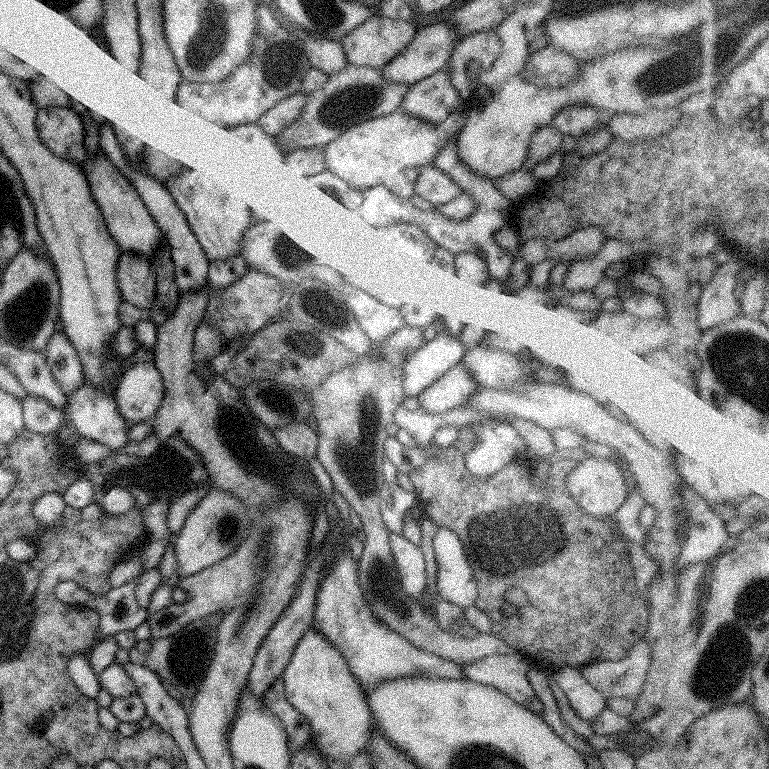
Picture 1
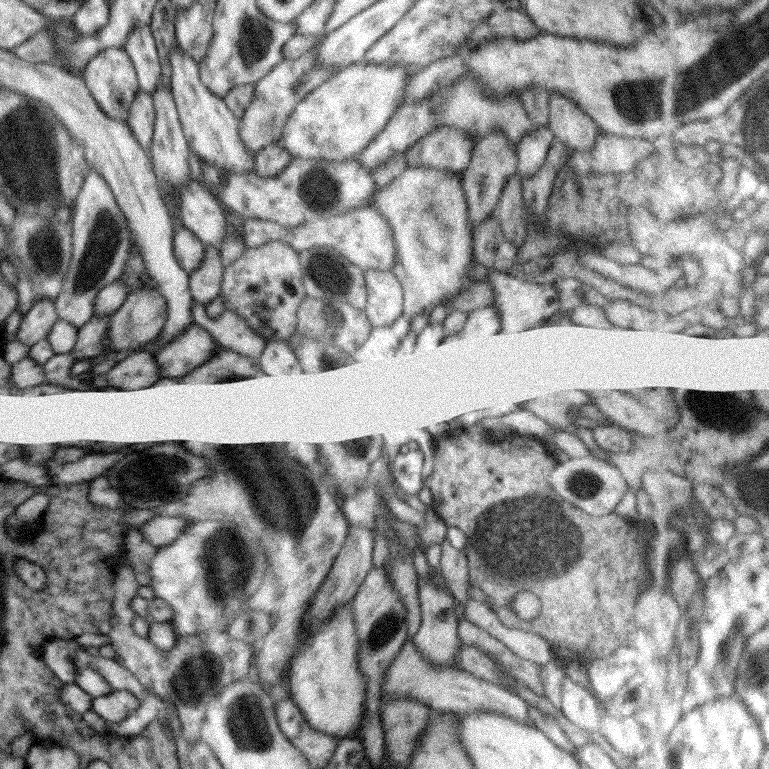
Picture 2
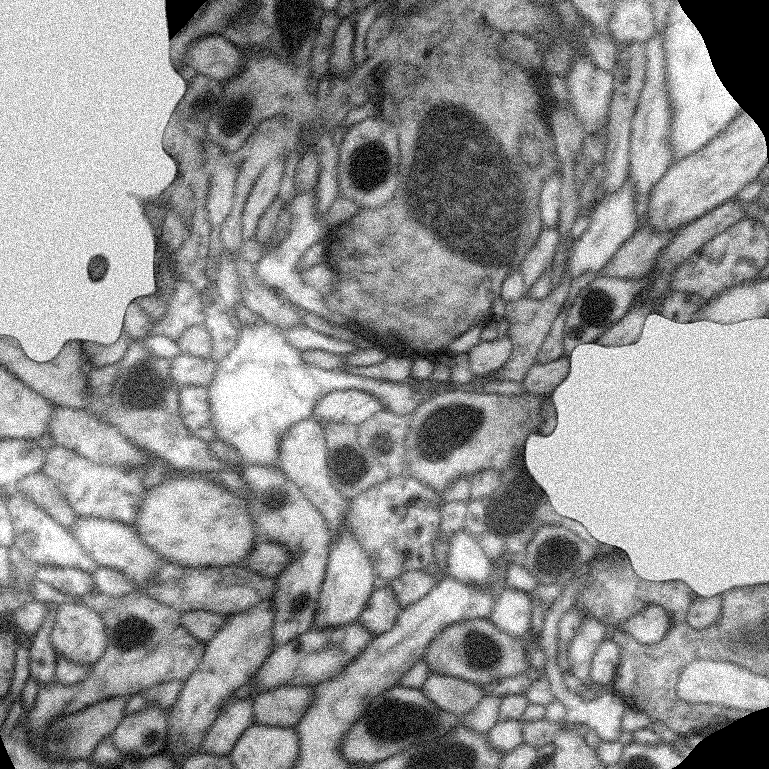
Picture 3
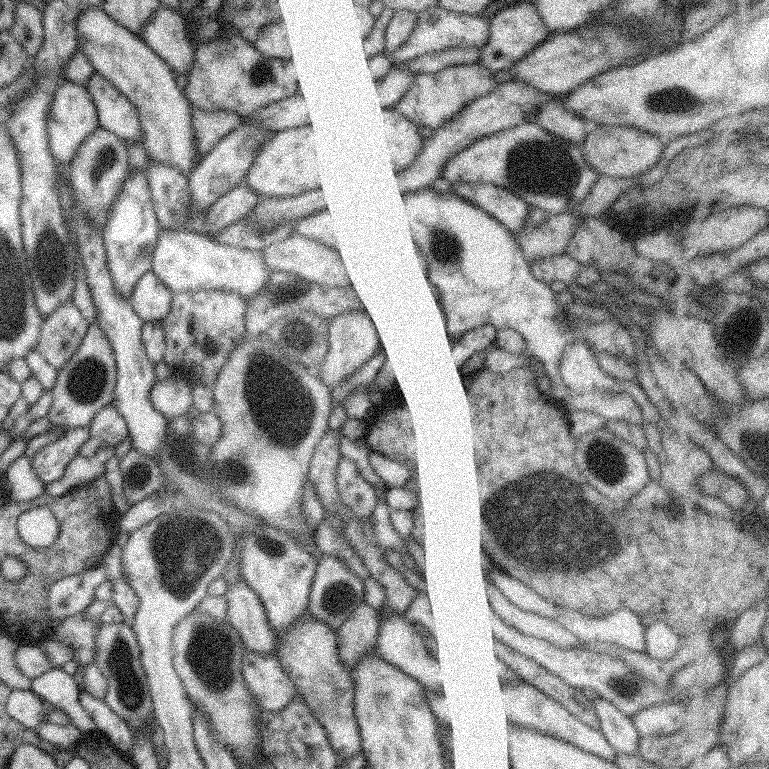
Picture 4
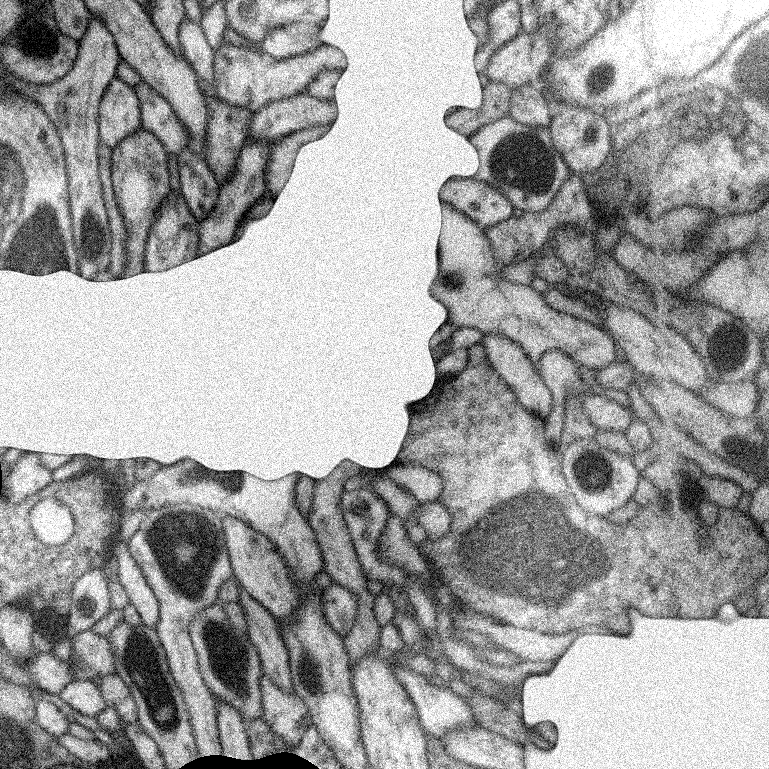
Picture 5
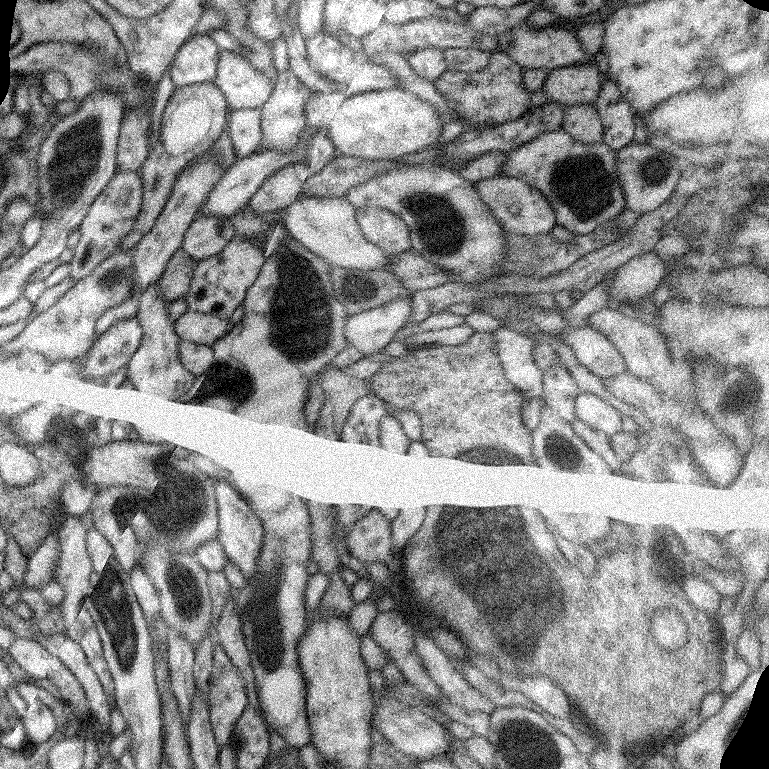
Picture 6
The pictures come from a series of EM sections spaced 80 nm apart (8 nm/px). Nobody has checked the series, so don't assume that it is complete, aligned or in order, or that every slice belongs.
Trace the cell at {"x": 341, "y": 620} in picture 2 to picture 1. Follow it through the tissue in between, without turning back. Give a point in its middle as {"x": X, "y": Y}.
{"x": 314, "y": 681}

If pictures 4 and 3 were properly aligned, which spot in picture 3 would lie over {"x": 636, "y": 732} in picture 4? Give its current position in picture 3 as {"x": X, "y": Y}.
{"x": 619, "y": 10}

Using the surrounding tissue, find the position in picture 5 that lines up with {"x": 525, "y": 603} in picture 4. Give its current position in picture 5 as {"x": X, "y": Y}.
{"x": 475, "y": 628}

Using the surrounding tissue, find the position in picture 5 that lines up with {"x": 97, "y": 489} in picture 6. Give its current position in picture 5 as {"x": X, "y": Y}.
{"x": 125, "y": 527}

